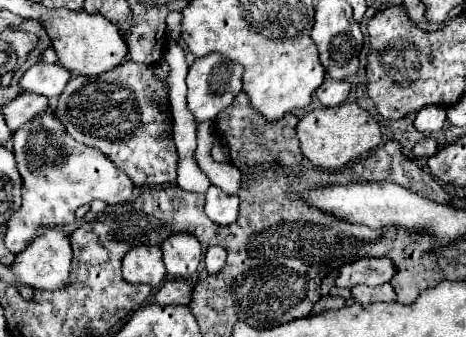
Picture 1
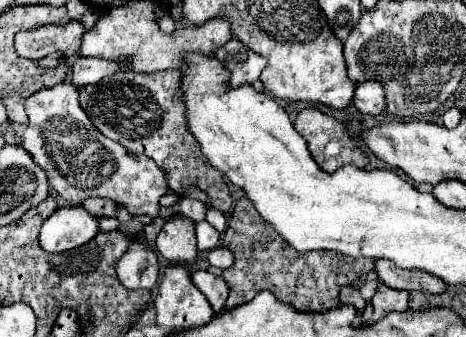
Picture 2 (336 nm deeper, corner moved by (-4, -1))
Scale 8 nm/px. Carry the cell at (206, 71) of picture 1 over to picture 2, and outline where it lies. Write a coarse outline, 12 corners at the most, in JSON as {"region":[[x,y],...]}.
{"region":[[236,38],[214,56],[232,88],[252,84],[268,64]]}

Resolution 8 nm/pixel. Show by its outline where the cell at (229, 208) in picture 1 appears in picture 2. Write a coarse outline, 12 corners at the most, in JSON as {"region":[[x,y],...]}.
{"region":[[206,220],[196,224],[198,252],[218,246],[220,232]]}

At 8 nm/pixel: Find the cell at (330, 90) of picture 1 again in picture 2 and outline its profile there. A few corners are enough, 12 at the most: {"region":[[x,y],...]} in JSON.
{"region":[[378,82],[356,86],[354,102],[362,114],[378,116],[386,108]]}

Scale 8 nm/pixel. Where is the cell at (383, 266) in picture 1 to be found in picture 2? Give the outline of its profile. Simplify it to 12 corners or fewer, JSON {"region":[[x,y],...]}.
{"region":[[378,260],[376,272],[396,290],[438,294],[448,288],[436,276],[406,272],[390,260]]}

